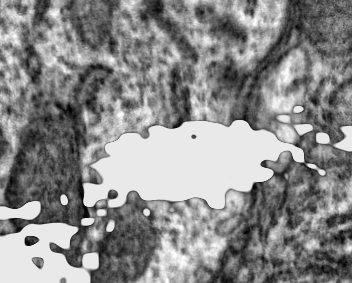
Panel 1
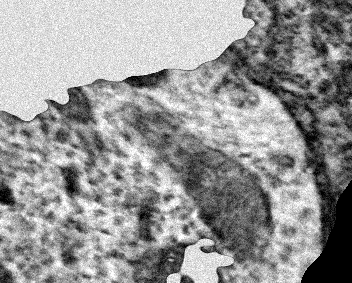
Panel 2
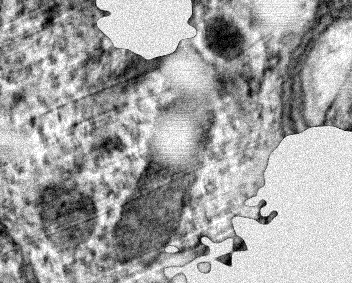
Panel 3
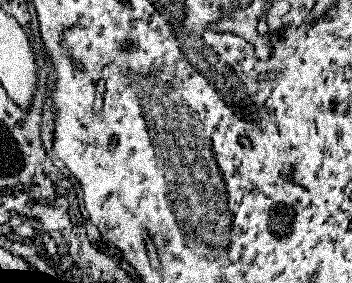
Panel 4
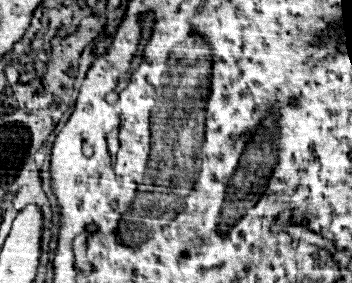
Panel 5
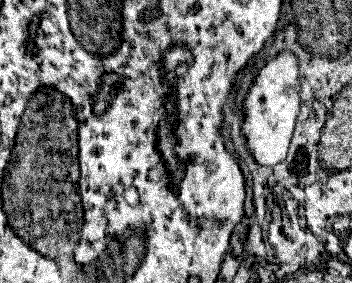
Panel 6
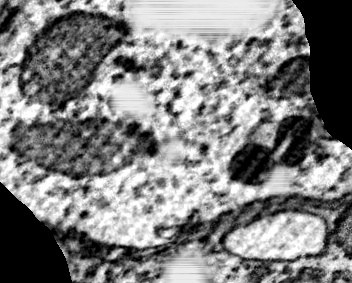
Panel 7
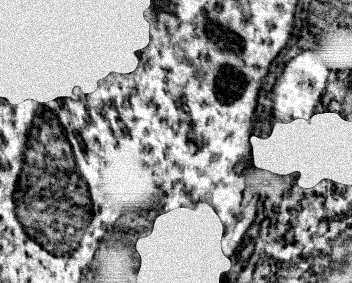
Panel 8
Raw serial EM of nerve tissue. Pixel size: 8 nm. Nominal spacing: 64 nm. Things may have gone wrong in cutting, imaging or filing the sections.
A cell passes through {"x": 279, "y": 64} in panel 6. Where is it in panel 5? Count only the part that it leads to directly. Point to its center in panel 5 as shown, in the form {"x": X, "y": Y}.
{"x": 15, "y": 265}

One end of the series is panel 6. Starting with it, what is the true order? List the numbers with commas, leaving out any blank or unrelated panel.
6, 1, 8, 7, 2, 3, 4, 5

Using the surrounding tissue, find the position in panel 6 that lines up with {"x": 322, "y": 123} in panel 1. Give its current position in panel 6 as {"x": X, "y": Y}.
{"x": 322, "y": 120}

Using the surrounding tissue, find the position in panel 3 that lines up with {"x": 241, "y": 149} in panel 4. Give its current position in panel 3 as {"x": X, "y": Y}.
{"x": 119, "y": 150}

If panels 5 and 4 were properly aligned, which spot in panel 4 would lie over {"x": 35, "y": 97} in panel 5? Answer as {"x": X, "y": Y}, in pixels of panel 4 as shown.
{"x": 37, "y": 203}

